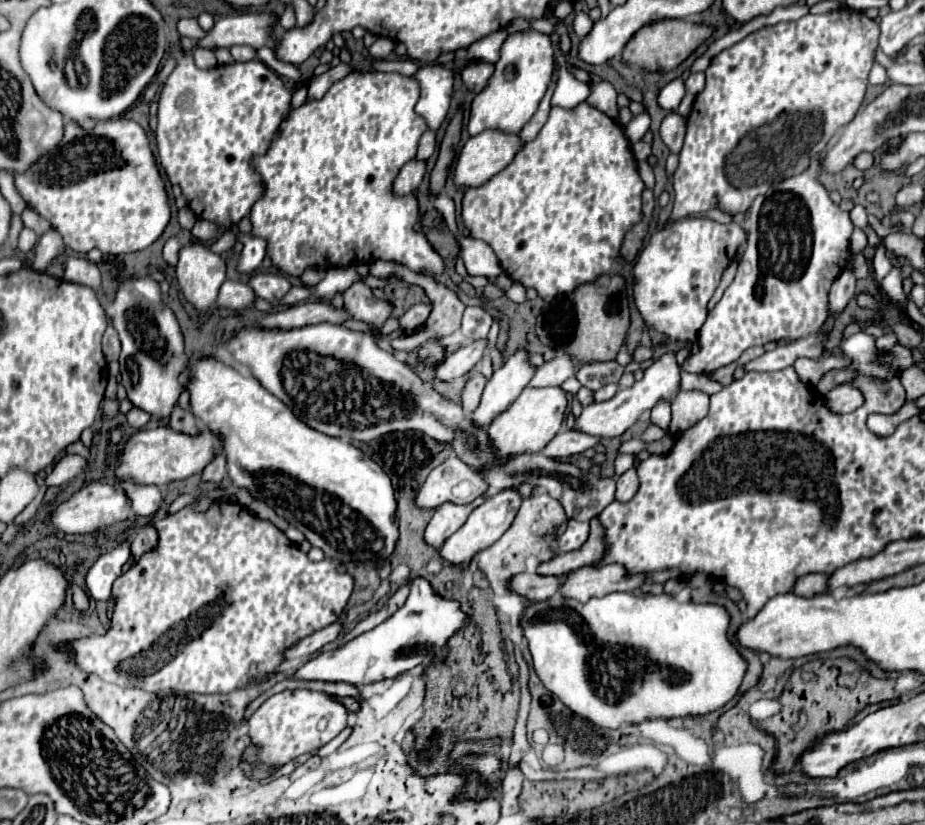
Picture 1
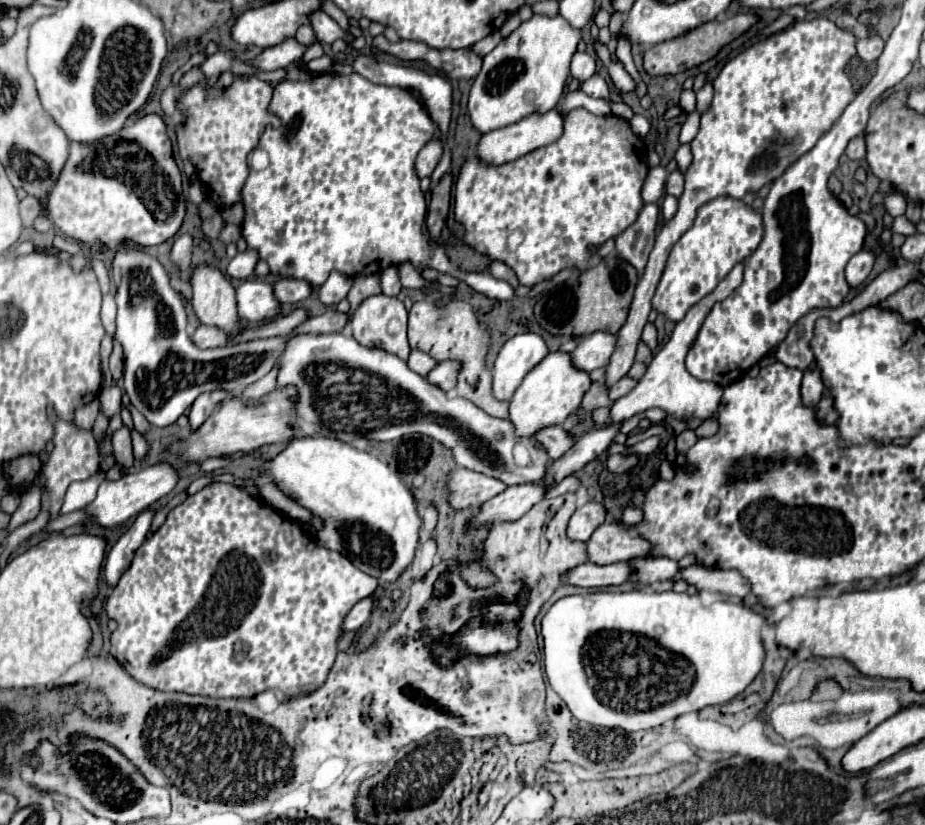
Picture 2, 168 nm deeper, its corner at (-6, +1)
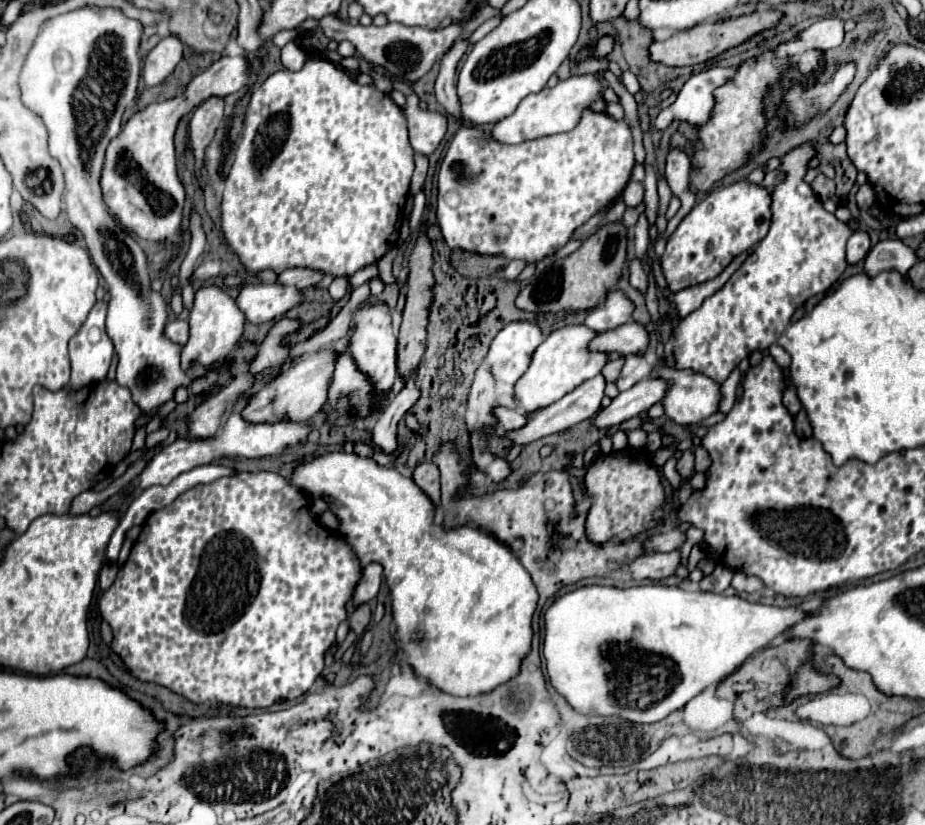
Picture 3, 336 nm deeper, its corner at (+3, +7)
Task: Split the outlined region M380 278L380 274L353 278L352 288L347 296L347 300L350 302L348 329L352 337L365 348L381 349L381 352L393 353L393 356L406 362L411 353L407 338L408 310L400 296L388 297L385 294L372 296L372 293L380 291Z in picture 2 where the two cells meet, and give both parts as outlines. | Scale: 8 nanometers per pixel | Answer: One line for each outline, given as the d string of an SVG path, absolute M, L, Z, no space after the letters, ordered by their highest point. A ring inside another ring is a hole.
M380 274L356 276L356 278L353 278L352 288L350 288L347 296L347 300L350 302L347 324L350 323L352 316L358 310L362 301L372 297L372 293L380 291L380 278Z
M385 294L373 295L364 299L358 310L352 316L348 329L350 334L365 348L381 349L381 352L393 353L400 360L406 360L411 353L407 338L408 310L404 306L402 297L387 296Z

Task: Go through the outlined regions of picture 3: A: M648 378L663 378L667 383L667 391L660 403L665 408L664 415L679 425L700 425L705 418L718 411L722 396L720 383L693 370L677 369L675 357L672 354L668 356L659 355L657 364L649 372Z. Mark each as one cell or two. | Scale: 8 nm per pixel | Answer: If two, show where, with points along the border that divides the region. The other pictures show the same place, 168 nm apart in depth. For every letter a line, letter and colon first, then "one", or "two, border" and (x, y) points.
A: one

